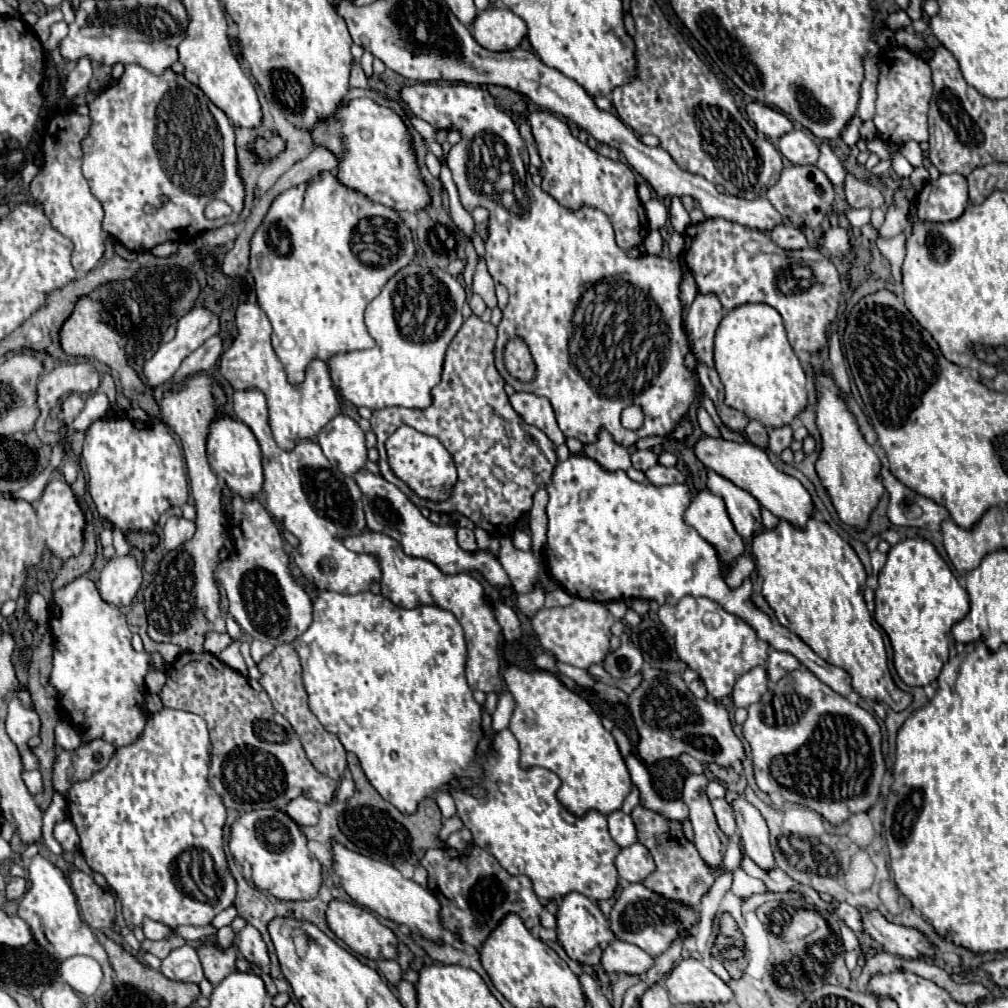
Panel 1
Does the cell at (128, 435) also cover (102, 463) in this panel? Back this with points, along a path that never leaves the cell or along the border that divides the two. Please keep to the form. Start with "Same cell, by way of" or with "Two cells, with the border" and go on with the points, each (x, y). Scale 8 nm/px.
Same cell, by way of (111, 456), (100, 458)

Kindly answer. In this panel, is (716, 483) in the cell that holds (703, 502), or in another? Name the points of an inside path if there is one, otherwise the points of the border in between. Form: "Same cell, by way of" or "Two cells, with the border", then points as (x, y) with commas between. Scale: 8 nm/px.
Two cells, with the border (707, 491), (724, 500), (728, 515), (736, 531), (747, 542)

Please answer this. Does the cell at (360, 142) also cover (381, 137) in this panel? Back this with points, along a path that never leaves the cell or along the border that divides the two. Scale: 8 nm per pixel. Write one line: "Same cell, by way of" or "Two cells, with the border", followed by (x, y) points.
Same cell, by way of (370, 146)

